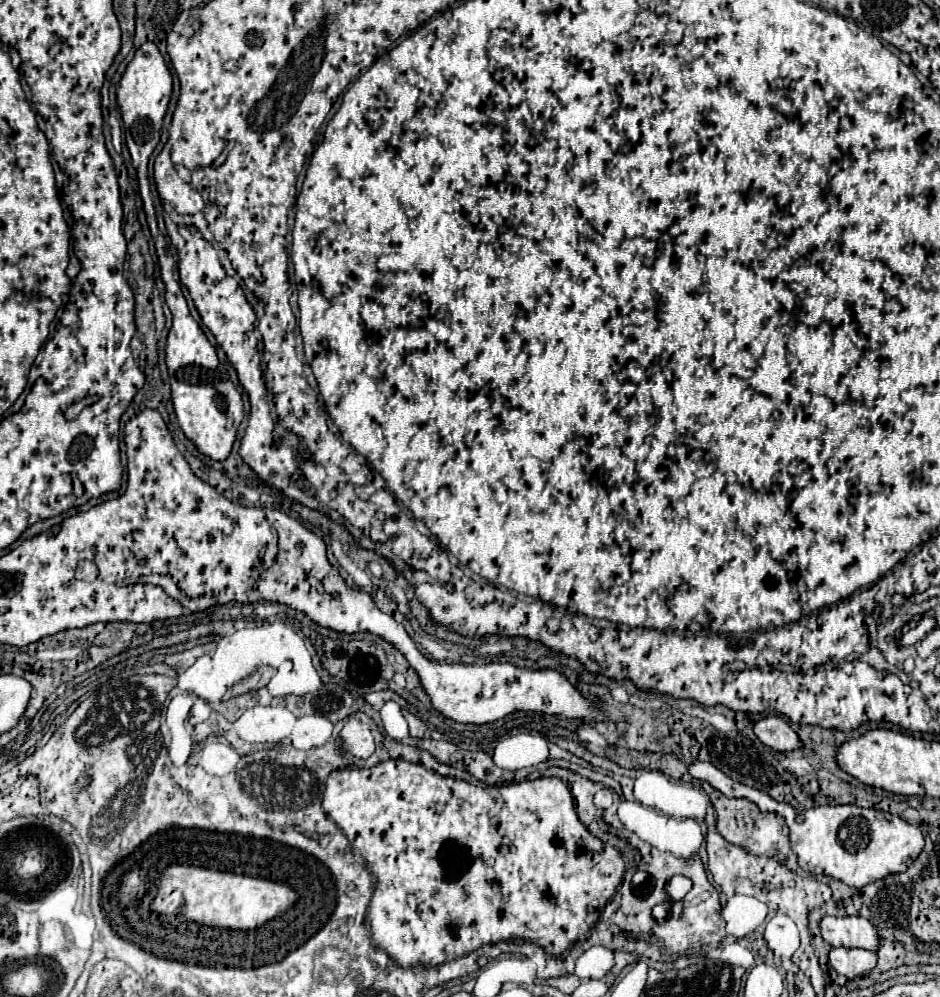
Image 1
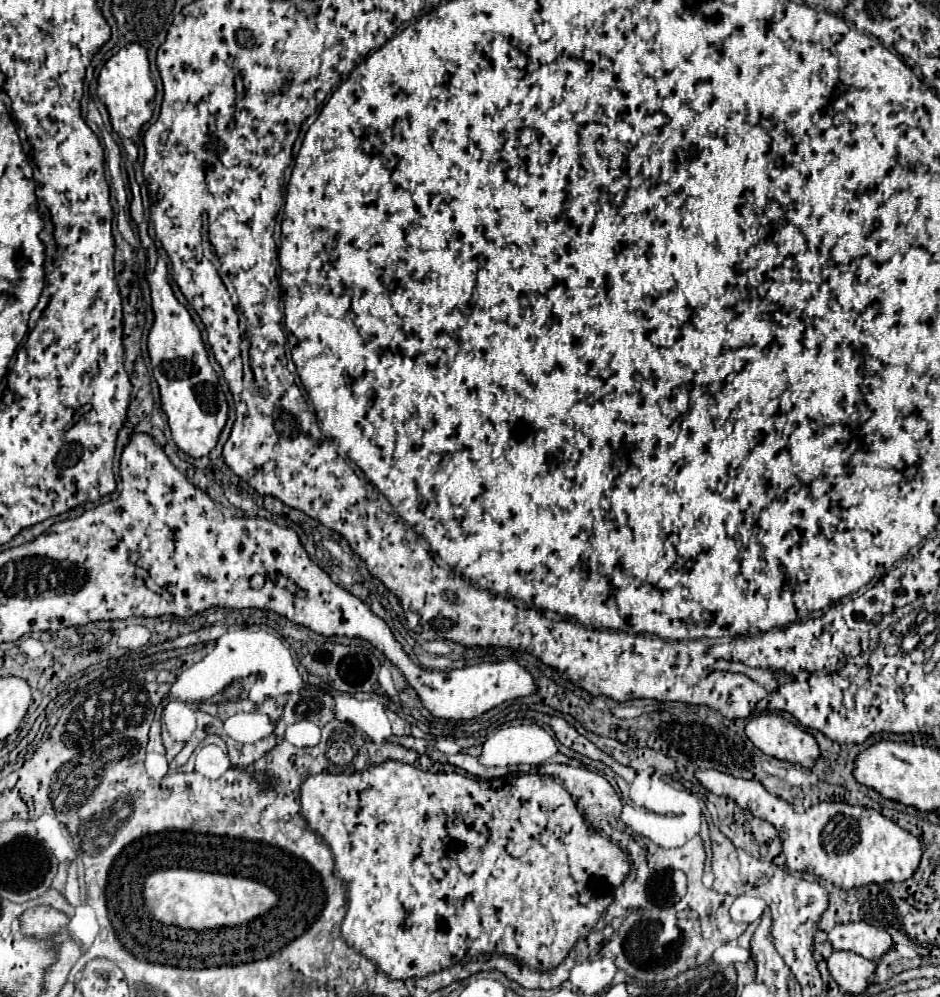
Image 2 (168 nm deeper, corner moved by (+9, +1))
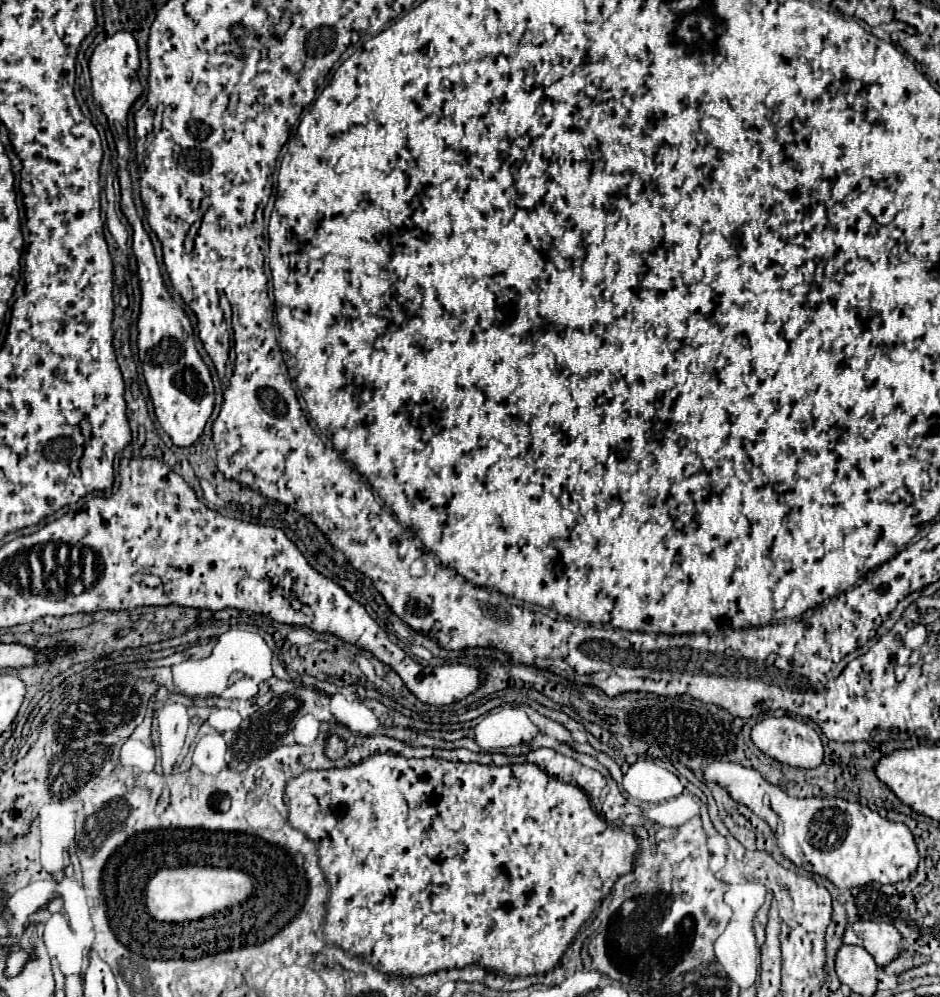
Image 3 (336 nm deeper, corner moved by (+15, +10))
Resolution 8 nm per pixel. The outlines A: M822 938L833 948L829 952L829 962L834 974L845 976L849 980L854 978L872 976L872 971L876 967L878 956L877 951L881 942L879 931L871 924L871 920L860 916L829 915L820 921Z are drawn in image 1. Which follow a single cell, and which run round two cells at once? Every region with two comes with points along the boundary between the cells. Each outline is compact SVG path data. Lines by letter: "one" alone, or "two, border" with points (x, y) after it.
A: two, border (833, 947), (859, 947), (876, 953)

